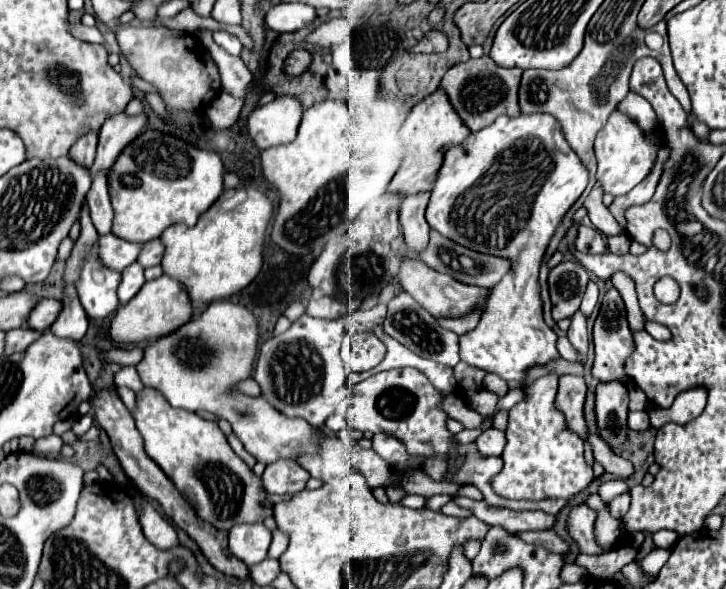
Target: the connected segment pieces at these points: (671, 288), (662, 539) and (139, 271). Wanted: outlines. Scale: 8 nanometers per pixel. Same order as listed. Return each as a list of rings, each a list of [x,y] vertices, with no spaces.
[[[665,276],[655,284],[654,294],[659,302],[673,304],[680,296],[680,287],[674,279]]]
[[[661,529],[653,535],[653,541],[657,547],[665,547],[665,549],[671,549],[675,545],[675,541],[679,539],[679,535],[675,531],[667,531],[667,529]]]
[[[137,261],[123,269],[123,279],[121,279],[121,285],[119,285],[119,289],[117,289],[117,295],[119,295],[119,303],[121,303],[121,305],[129,303],[129,301],[139,293],[139,289],[145,285],[145,275],[143,275],[143,271],[145,271],[145,269],[139,267]]]

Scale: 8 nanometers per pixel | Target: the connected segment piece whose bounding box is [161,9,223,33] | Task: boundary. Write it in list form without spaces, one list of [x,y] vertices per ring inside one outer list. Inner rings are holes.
[[[183,9],[181,13],[177,13],[175,17],[171,19],[161,19],[161,23],[173,31],[183,31],[183,33],[193,33],[197,31],[199,27],[209,27],[209,29],[215,29],[215,27],[223,27],[221,23],[213,21],[213,19],[201,19],[197,17],[191,9]]]

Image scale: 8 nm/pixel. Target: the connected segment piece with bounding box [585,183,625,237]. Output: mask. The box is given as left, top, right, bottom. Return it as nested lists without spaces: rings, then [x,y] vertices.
[[[599,183],[593,187],[591,195],[585,201],[585,207],[589,209],[589,219],[591,223],[607,237],[613,235],[623,235],[623,227],[615,221],[615,217],[609,213],[609,209],[603,205],[603,189],[599,187]]]

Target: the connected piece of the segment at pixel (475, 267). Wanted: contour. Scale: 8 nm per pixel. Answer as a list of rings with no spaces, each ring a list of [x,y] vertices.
[[[431,229],[431,239],[429,239],[429,245],[427,249],[419,255],[419,259],[423,263],[427,263],[431,269],[439,271],[439,273],[447,273],[451,275],[453,279],[461,281],[461,283],[467,283],[467,285],[479,285],[479,287],[495,287],[499,283],[499,279],[509,271],[511,263],[507,259],[501,259],[501,257],[491,257],[491,255],[481,255],[477,251],[471,251],[467,247],[461,247],[461,245],[455,245],[455,241],[443,237],[441,233],[435,233]]]

